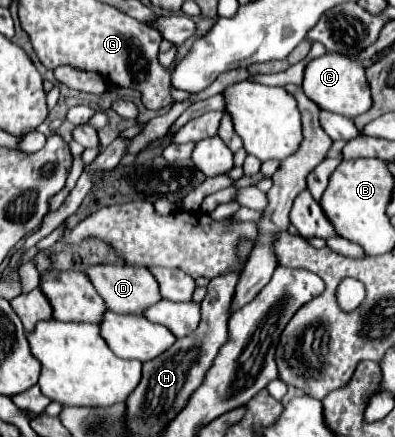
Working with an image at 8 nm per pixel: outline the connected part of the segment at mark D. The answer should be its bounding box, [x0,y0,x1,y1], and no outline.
[87,266,161,314]

